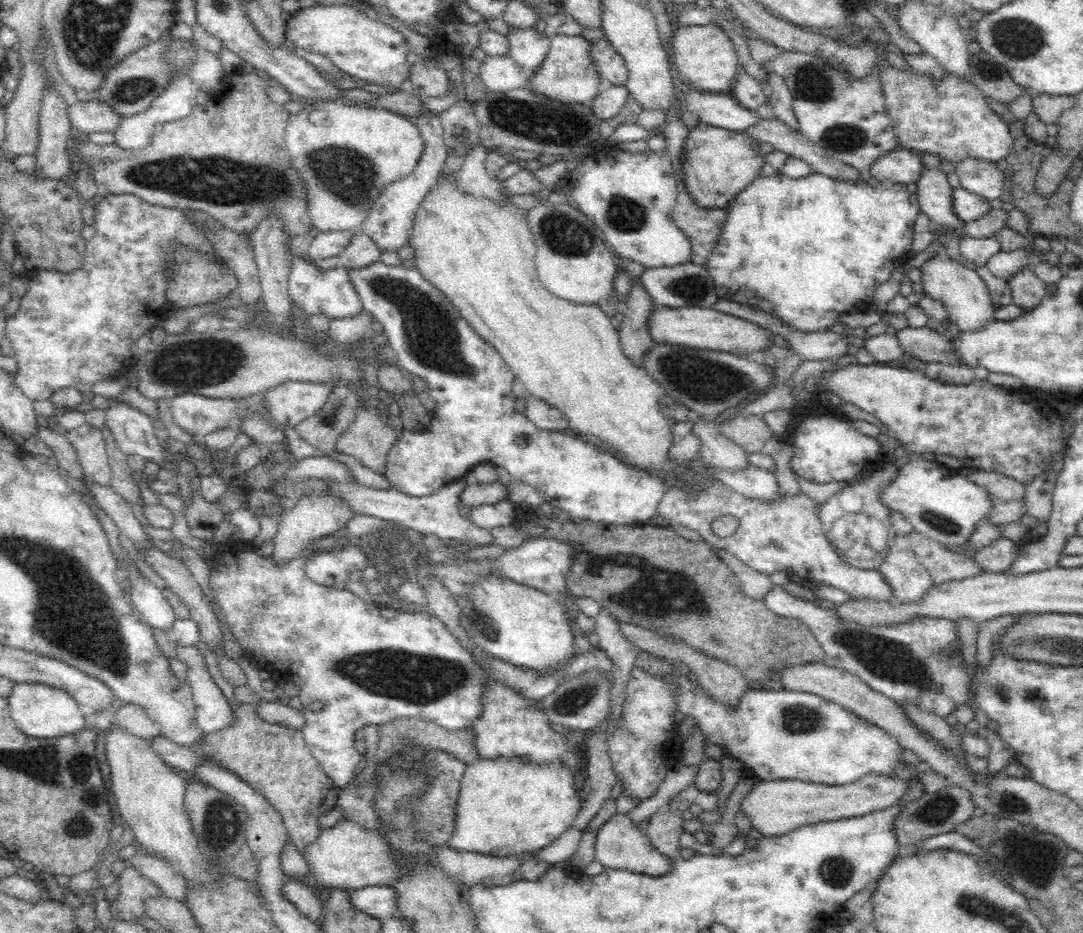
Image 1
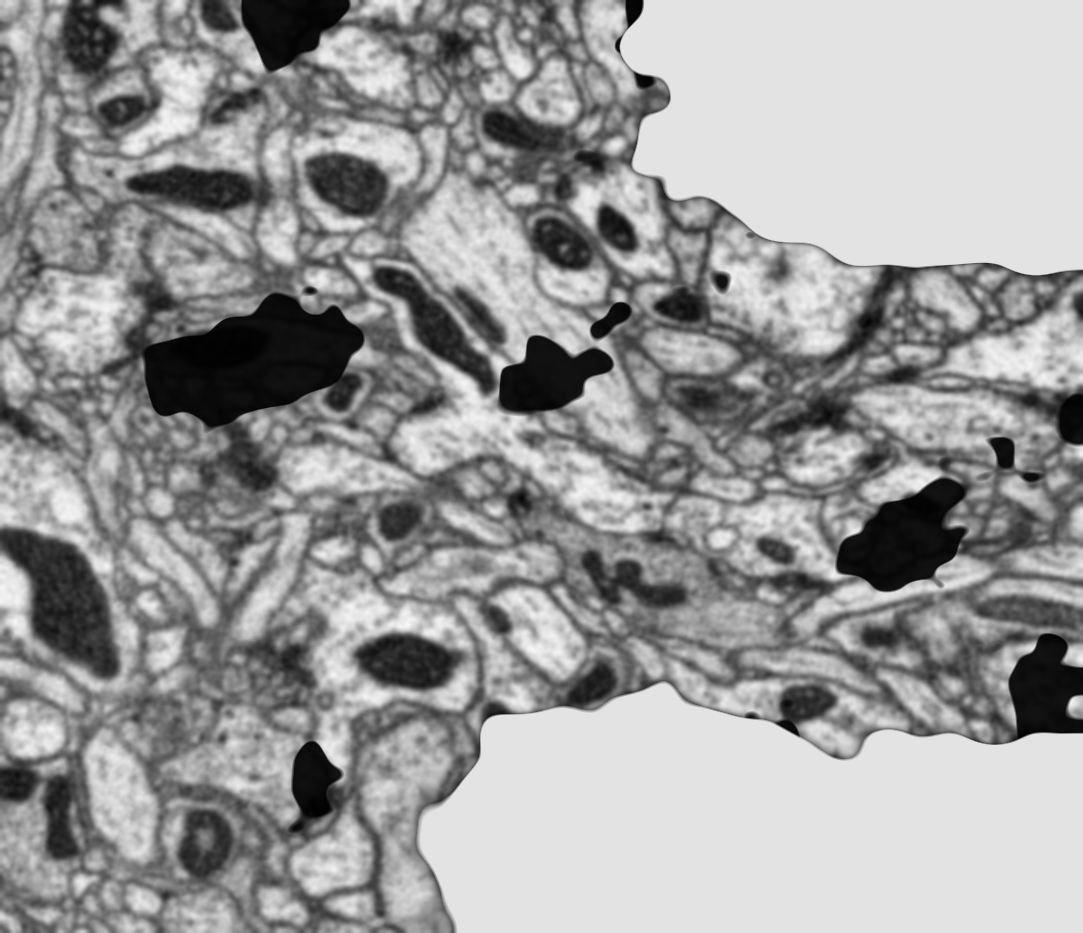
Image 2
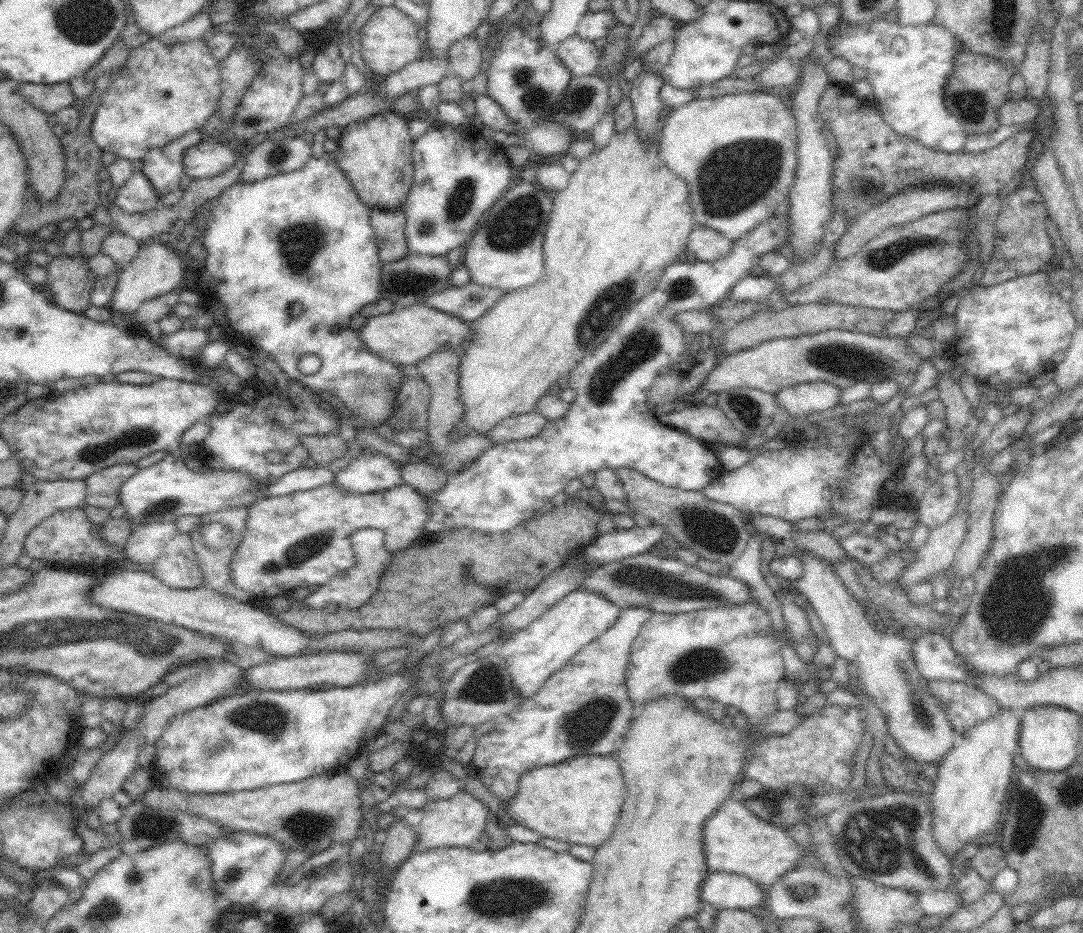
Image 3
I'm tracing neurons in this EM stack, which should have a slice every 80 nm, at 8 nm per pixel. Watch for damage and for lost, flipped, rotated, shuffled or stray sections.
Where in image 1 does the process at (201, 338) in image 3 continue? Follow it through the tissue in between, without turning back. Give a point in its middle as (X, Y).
(923, 344)

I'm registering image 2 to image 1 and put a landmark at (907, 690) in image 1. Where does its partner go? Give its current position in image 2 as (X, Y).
(900, 668)

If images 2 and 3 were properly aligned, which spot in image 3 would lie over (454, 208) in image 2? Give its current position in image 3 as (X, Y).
(622, 198)

